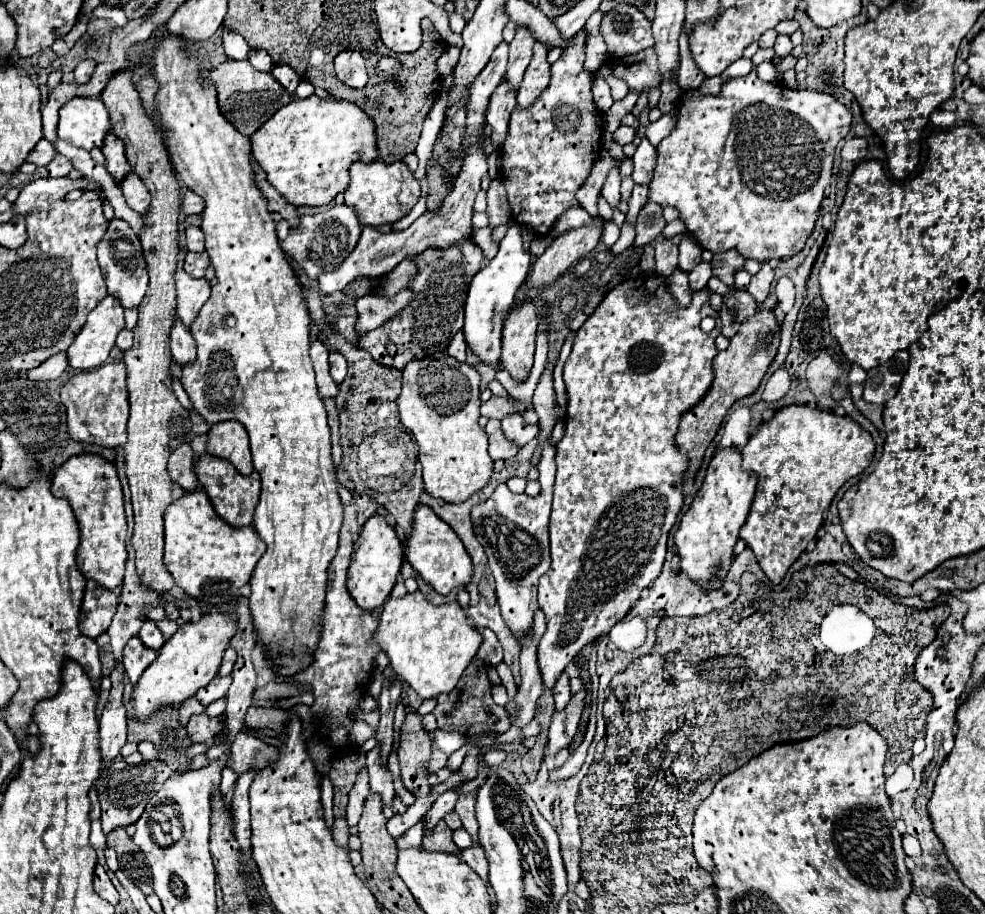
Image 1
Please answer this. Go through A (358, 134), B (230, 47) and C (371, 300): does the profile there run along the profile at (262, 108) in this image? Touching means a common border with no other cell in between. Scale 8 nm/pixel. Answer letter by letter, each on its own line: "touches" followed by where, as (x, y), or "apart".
A: touches (270, 117)
B: touches (236, 59)
C: apart

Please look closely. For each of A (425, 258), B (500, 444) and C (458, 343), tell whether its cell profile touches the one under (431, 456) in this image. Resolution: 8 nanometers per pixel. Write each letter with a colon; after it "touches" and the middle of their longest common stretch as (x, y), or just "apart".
A: touches (422, 359)
B: touches (488, 445)
C: touches (454, 357)

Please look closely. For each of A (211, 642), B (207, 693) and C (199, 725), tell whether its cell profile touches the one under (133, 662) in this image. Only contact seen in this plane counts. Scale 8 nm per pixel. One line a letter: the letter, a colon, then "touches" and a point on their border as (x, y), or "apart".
A: touches (147, 668)
B: apart
C: apart

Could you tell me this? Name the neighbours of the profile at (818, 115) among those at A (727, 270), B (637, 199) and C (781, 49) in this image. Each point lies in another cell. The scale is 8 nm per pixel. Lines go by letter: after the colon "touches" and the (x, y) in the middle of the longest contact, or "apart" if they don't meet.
A: touches (732, 249)
B: touches (647, 193)
C: apart

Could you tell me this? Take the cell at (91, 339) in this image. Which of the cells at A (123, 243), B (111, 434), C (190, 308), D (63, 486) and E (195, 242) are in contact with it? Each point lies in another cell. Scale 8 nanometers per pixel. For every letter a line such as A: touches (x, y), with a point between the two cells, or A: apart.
A: touches (117, 299)
B: touches (93, 368)
C: apart
D: apart
E: apart

